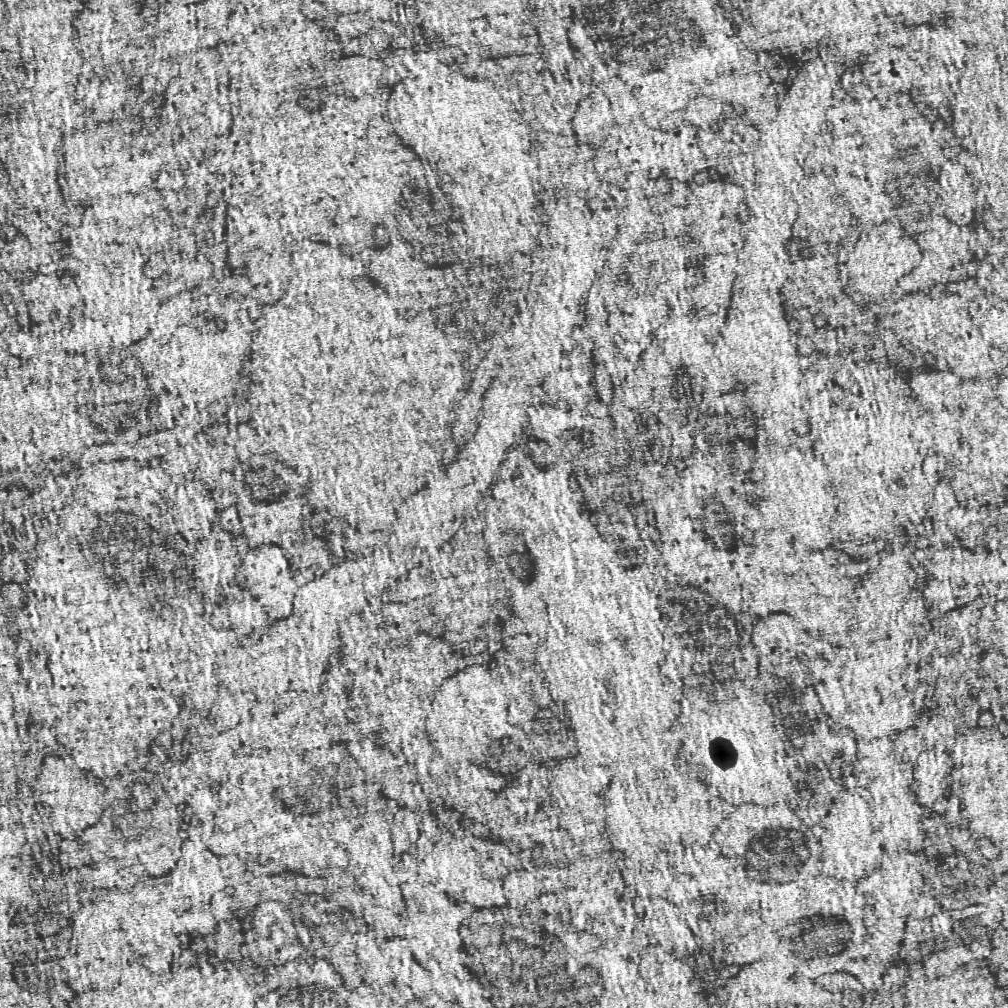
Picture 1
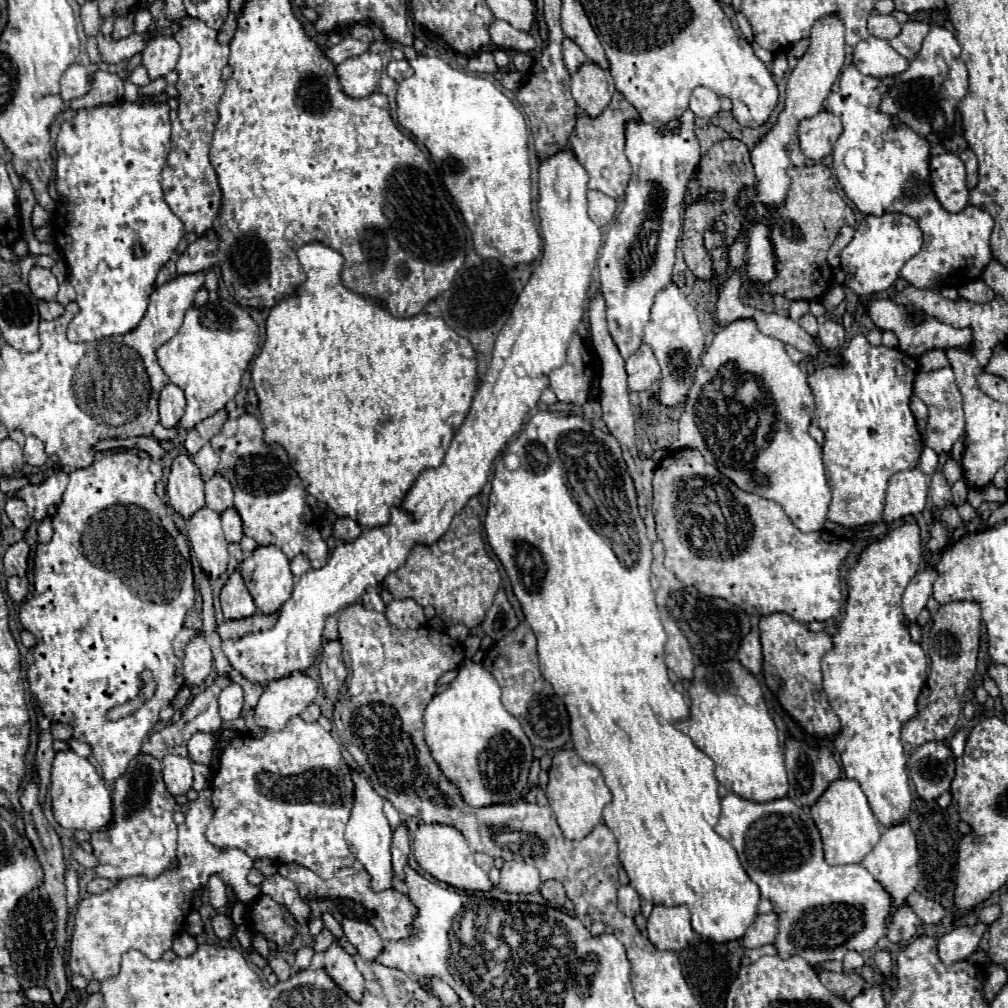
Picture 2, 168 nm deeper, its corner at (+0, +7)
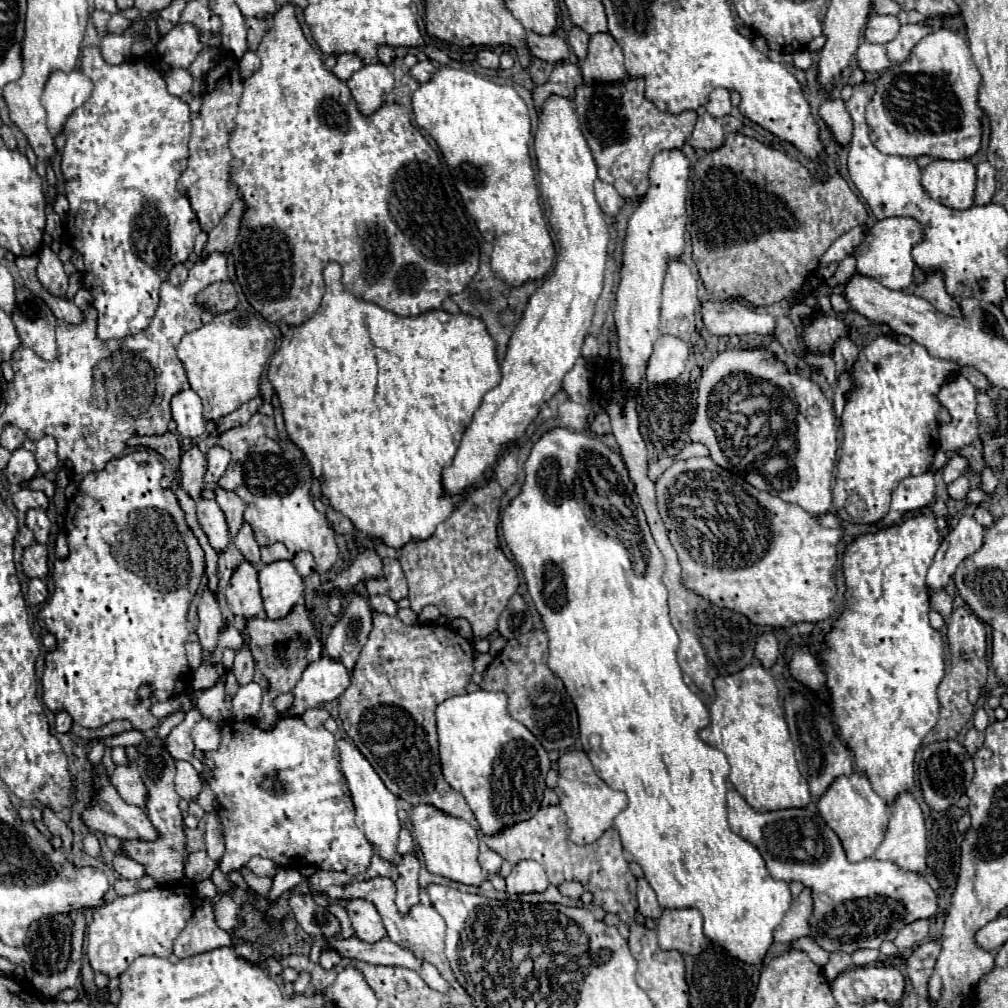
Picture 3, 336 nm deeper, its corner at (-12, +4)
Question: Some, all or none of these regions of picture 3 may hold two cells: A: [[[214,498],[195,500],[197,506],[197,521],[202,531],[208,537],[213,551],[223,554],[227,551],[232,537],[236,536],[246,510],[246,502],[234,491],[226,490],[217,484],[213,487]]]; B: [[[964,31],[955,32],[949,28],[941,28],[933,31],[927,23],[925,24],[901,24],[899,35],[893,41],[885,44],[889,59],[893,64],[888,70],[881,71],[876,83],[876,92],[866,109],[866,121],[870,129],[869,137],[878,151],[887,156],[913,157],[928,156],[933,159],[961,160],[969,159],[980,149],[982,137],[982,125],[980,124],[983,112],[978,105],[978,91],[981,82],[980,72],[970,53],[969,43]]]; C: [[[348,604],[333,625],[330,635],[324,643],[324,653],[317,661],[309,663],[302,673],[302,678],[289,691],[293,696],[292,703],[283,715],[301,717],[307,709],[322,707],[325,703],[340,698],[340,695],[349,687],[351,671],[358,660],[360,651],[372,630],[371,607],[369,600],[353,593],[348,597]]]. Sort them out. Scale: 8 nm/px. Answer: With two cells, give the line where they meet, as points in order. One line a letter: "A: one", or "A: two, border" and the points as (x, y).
A: two, border (213, 500), (223, 513), (229, 533), (232, 536)
B: two, border (933, 32), (927, 34), (911, 50), (905, 60), (893, 63)
C: two, border (324, 653), (340, 662), (350, 672)

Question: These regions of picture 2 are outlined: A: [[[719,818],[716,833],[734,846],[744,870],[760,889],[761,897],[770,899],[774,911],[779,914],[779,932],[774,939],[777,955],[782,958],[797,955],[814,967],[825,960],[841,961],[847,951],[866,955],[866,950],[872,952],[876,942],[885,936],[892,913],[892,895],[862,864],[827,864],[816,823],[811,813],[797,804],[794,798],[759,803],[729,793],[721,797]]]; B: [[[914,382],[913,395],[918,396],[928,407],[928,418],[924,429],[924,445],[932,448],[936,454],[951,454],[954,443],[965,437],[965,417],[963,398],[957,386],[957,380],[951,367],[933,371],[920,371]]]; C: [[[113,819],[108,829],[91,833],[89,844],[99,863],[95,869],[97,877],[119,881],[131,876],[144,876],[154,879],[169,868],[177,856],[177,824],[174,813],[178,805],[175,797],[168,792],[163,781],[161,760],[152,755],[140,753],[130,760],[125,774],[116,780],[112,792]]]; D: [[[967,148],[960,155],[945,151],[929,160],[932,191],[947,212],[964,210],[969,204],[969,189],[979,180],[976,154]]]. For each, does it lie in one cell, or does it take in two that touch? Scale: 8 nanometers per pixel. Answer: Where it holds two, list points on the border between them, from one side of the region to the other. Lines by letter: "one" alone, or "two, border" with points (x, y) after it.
A: one
B: one
C: one
D: two, border (959, 155), (958, 157), (964, 165), (968, 189)

